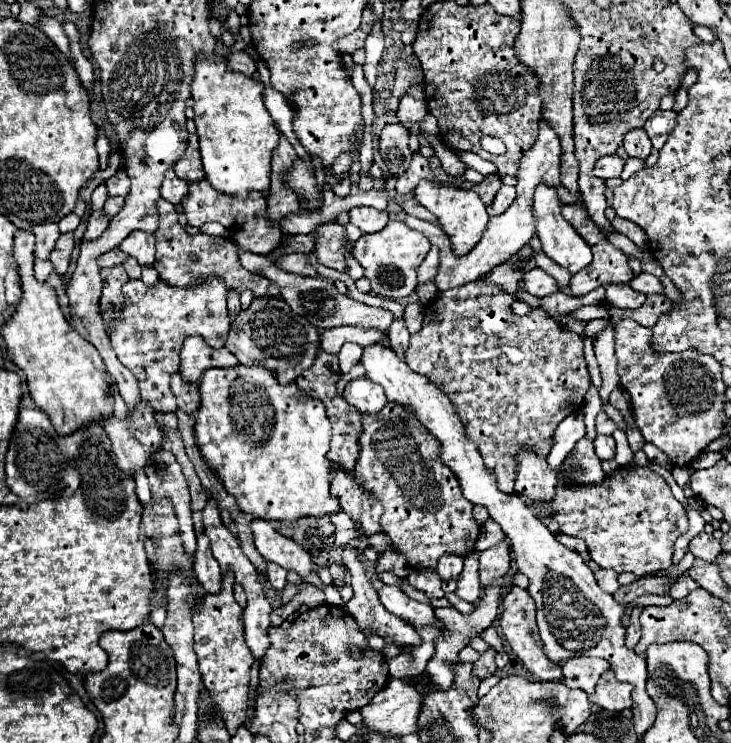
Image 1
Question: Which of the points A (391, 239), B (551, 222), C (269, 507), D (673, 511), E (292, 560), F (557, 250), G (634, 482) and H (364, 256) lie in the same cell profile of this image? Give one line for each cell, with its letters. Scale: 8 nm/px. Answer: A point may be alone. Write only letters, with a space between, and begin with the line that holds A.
A H
B F
C
D G
E

